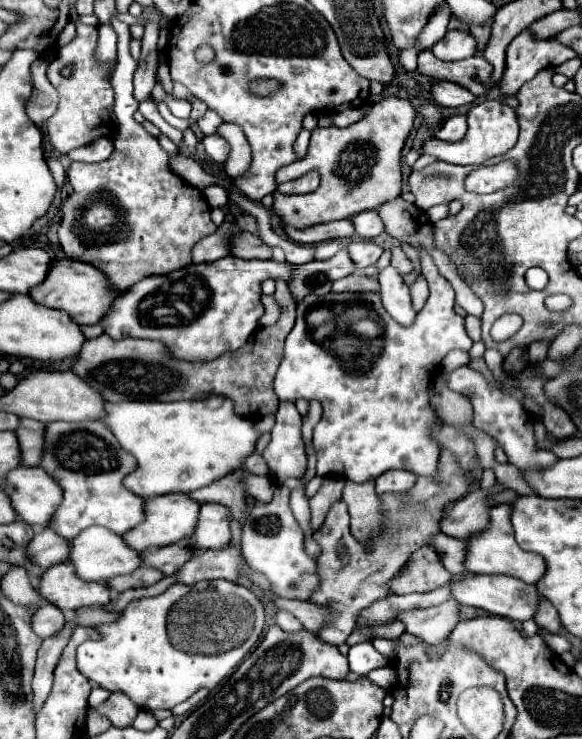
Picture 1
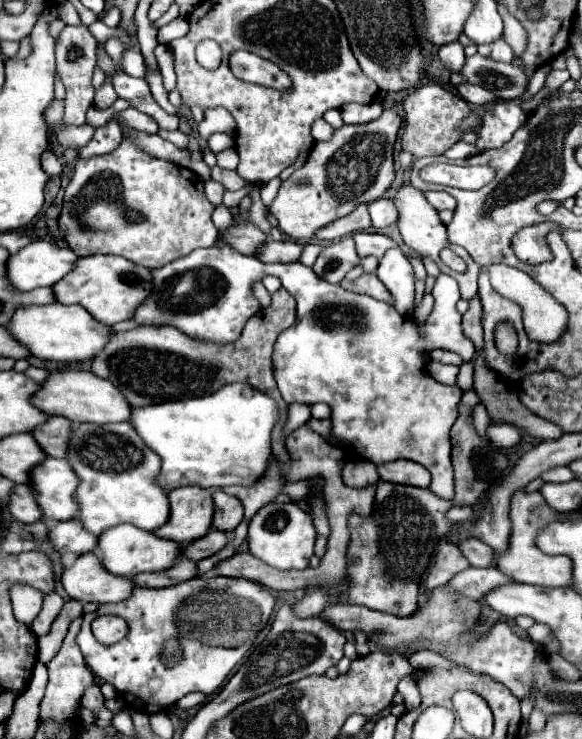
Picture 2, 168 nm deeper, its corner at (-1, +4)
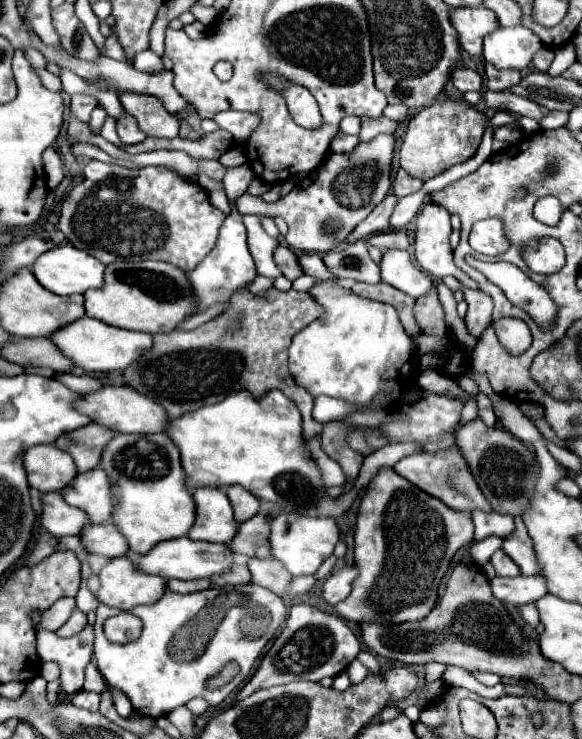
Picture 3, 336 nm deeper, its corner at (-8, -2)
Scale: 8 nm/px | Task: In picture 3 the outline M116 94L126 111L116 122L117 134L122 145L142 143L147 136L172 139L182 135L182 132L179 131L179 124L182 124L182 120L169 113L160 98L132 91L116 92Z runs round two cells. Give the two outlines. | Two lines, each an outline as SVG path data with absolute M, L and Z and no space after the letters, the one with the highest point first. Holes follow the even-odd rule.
M132 91L116 92L121 106L128 115L132 115L145 134L155 138L169 138L182 135L176 115L165 109L161 99Z
M127 112L117 120L116 126L117 134L122 145L128 146L142 143L148 136L140 129L137 120L132 115L128 115Z

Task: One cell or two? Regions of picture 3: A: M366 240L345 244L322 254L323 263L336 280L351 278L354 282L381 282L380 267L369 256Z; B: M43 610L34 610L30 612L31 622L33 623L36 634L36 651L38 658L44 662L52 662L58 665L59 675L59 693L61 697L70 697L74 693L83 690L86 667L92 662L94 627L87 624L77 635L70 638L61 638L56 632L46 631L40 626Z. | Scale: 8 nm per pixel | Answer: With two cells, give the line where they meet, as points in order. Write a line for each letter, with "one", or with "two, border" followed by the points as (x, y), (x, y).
A: one
B: one

